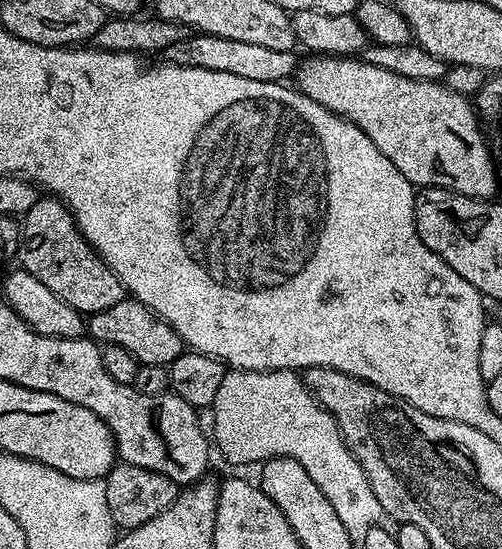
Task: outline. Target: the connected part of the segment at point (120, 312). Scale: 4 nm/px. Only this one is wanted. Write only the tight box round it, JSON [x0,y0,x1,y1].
[85,299,185,367]

